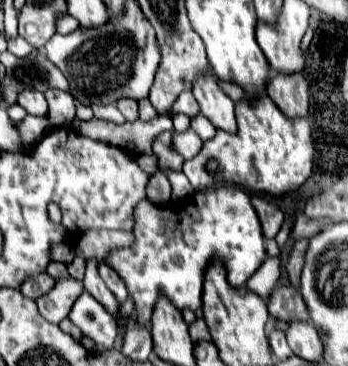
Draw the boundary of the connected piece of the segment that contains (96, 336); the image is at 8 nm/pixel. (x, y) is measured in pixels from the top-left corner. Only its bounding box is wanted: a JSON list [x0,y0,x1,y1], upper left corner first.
[68,290,118,348]

